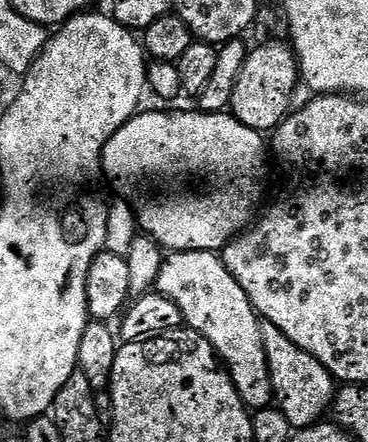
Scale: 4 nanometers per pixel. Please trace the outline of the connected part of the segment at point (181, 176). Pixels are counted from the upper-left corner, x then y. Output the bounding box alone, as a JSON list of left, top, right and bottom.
[102,108,268,252]

